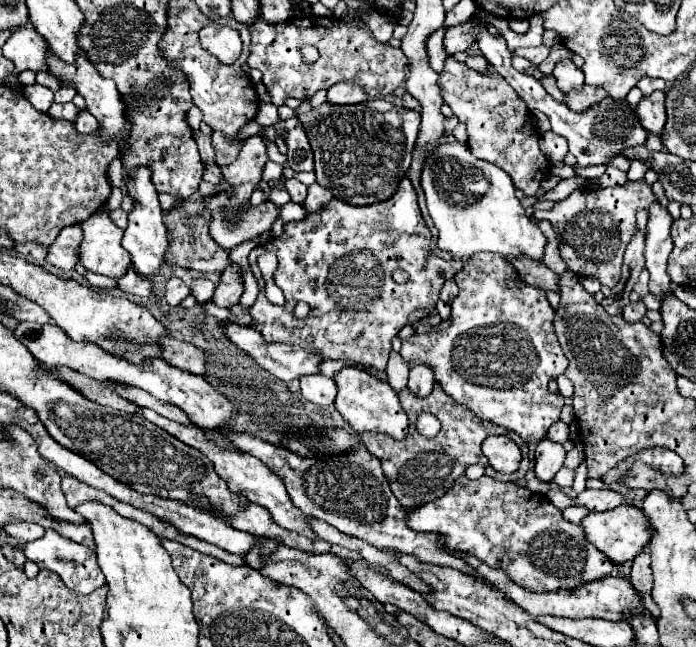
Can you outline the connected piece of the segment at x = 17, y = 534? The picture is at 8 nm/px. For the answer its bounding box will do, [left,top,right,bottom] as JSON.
[3,521,45,541]

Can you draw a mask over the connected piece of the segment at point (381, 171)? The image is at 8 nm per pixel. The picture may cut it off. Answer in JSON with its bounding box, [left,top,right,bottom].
[297,99,421,205]

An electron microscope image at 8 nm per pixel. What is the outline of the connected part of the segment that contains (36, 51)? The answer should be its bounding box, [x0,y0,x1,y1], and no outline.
[3,25,47,73]

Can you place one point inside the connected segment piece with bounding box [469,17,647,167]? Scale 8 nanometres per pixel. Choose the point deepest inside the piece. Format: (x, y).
(595, 137)

